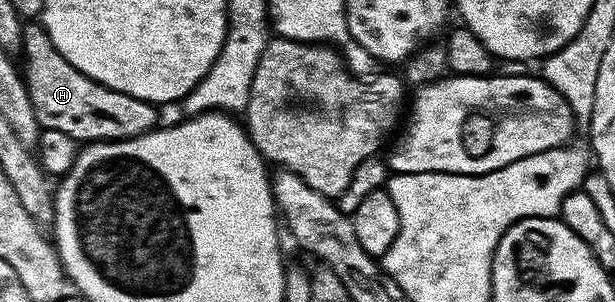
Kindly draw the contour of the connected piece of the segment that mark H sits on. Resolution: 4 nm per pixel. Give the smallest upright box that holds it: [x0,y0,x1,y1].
[21,23,159,143]

